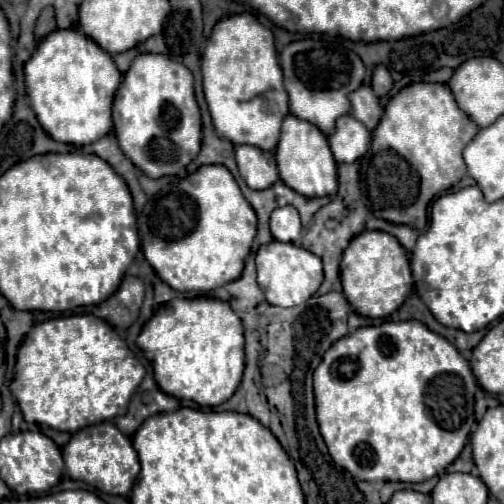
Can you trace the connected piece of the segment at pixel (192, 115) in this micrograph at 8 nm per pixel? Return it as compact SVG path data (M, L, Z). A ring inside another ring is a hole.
M140 54L134 58L130 70L124 74L112 104L114 134L122 152L150 178L176 176L198 156L202 142L202 118L194 98L194 78L186 66L166 58L164 54Z

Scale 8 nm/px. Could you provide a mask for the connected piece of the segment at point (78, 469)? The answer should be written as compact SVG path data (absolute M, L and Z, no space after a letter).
M102 422L78 430L72 440L62 448L62 456L66 464L66 474L72 480L82 480L104 494L128 496L138 476L138 456L132 448L132 442L112 422Z

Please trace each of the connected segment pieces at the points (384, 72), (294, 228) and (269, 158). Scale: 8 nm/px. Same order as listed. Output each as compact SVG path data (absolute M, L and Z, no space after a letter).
M376 66L374 74L372 74L372 90L378 94L378 96L386 96L392 88L392 78L390 78L390 72L386 66Z
M282 206L270 216L270 232L278 242L298 242L302 234L300 216L294 206Z
M238 146L236 164L244 182L252 190L264 190L266 186L272 186L274 182L280 180L274 154L258 150L256 146Z

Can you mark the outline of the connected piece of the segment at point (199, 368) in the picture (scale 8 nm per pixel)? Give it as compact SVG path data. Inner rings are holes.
M174 298L144 324L138 348L152 354L154 378L162 392L196 402L218 406L232 398L244 372L242 322L228 302L212 298Z

